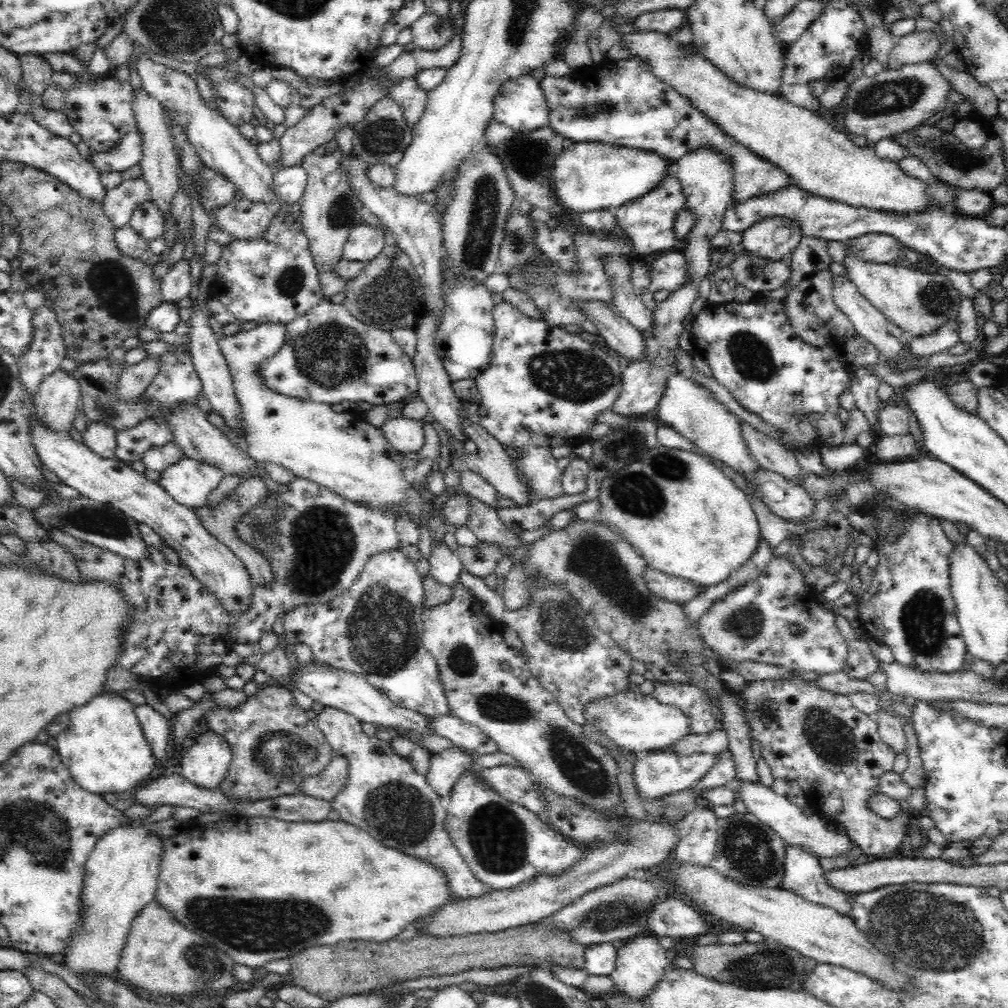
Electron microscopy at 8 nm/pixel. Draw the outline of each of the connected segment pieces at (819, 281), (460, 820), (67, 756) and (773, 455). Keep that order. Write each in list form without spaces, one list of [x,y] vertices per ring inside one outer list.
[[[802,236],[797,248],[789,254],[792,274],[788,281],[785,297],[787,317],[798,336],[812,346],[830,346],[838,353],[837,359],[849,368],[870,366],[878,363],[878,351],[866,339],[860,337],[850,319],[833,301],[833,278],[831,263],[834,258],[828,250],[825,238]]]
[[[466,770],[452,787],[443,825],[468,869],[488,889],[508,890],[542,875],[562,874],[585,857],[584,849],[568,844],[562,834],[546,828],[538,815],[502,799],[474,779],[473,770]]]
[[[102,692],[70,712],[70,728],[53,743],[71,777],[86,791],[103,796],[134,791],[154,770],[154,753],[138,723],[135,704],[112,692]]]
[[[734,414],[734,417],[741,426],[742,439],[746,442],[750,456],[758,463],[758,467],[770,470],[770,473],[782,475],[786,481],[794,482],[794,485],[802,488],[802,482],[799,479],[802,478],[803,471],[794,454],[778,440],[752,428],[739,416]]]

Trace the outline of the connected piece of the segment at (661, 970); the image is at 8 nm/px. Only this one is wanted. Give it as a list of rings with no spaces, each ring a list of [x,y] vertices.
[[[638,934],[624,941],[620,948],[616,948],[615,968],[611,973],[614,992],[619,992],[619,994],[626,995],[626,998],[636,1001],[646,999],[653,992],[663,975],[673,966],[666,956],[667,950],[660,944],[660,939],[654,934]]]

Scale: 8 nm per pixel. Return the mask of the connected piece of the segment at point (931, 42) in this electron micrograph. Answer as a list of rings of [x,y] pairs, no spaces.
[[[916,30],[899,39],[890,52],[889,70],[899,70],[906,64],[931,61],[942,46],[942,37],[934,30]]]

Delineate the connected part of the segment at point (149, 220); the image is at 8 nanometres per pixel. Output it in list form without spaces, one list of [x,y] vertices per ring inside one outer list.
[[[146,198],[144,202],[140,202],[132,214],[128,224],[142,238],[148,241],[162,237],[166,230],[166,222],[163,212],[156,206],[155,201]]]

